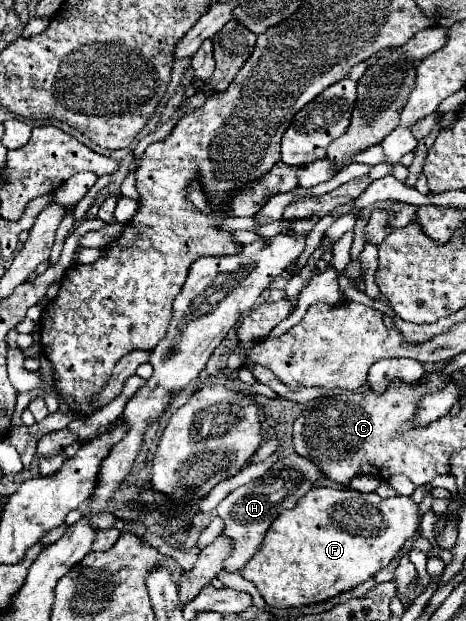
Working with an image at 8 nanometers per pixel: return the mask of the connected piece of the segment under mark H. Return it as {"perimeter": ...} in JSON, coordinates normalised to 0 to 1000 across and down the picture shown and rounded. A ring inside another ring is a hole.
{"perimeter":[[[624,729],[603,736],[564,768],[496,791],[466,816],[466,829],[483,839],[474,862],[500,871],[500,887],[479,903],[479,916],[491,923],[513,923],[517,913],[560,884],[564,865],[577,845],[599,833],[599,826],[612,820],[629,820],[637,807],[689,771],[697,771],[697,765],[676,746],[667,746],[659,736]]]}

